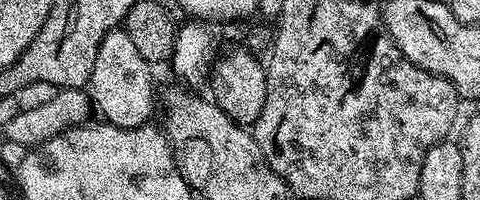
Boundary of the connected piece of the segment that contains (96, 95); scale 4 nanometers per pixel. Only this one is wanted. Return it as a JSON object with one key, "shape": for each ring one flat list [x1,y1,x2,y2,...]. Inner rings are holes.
{"shape":[[123,29,108,32,97,49,97,59,94,62,92,77,89,84,89,94,94,110,99,111,104,120,118,127,142,127,152,122,151,114,155,111,155,83,151,80,152,64,147,63,141,54,137,53,132,38]]}

